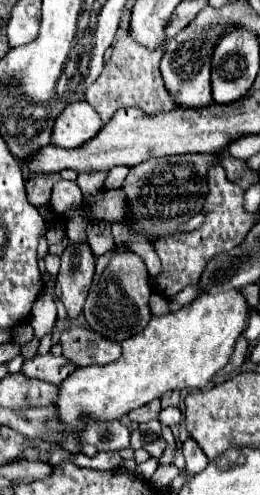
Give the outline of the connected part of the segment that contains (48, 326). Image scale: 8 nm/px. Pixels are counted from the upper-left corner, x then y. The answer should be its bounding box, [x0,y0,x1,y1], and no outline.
[28,290,56,338]

